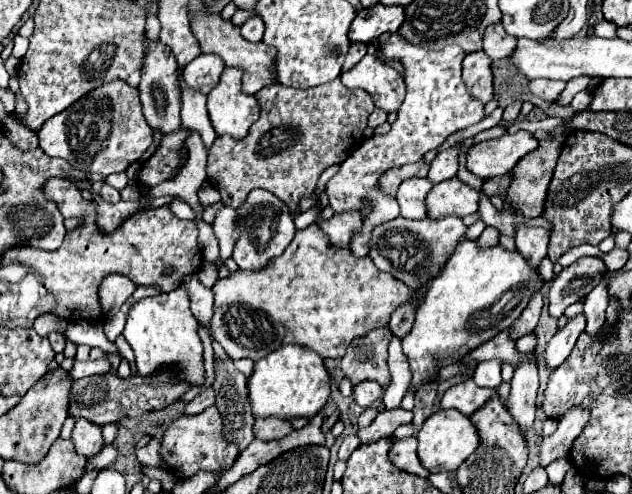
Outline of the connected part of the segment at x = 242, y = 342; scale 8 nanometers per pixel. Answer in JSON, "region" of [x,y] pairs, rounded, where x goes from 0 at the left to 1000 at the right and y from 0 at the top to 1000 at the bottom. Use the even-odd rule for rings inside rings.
{"region":[[[500,451],[481,468],[468,468],[465,488],[453,500],[449,516],[443,516],[443,524],[434,524],[418,549],[405,553],[373,549],[358,565],[345,565],[335,589],[339,589],[339,642],[335,642],[339,686],[354,702],[354,711],[367,727],[392,723],[399,731],[421,723],[449,694],[481,698],[513,727],[538,727],[544,723],[547,702],[560,682],[570,682],[598,662],[611,662],[617,638],[633,617],[658,605],[652,585],[646,585],[620,557],[601,549],[585,520],[557,524],[557,516],[551,516],[551,504],[525,496],[519,476],[509,472],[509,464]]]}

